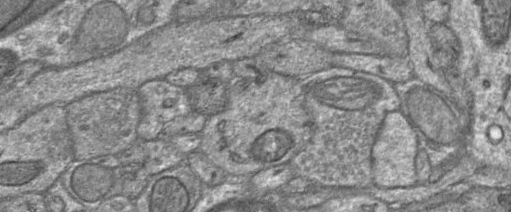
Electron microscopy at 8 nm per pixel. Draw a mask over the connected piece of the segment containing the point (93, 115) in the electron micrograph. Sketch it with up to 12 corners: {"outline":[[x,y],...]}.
{"outline":[[134,90],[64,108],[77,160],[118,155],[138,139]]}

